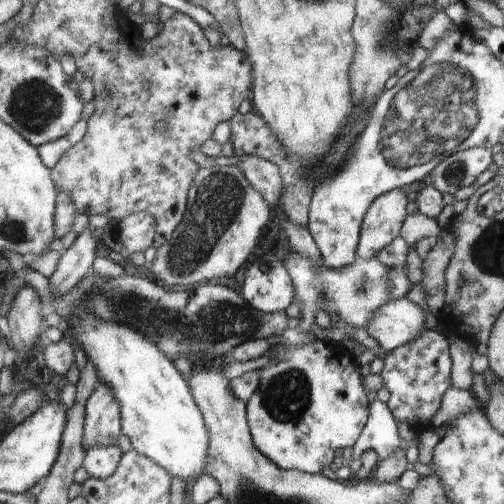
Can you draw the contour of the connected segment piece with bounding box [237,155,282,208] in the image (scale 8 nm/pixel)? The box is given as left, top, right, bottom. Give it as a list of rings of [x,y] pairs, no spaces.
[[[254,155],[241,157],[237,165],[241,166],[244,176],[264,201],[272,204],[272,208],[276,208],[282,196],[282,180],[278,166]]]

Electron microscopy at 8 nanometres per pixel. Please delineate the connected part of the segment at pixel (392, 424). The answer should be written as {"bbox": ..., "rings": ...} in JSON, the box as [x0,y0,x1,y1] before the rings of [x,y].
{"bbox":[352,400,408,461],"rings":[[[372,400],[371,420],[360,432],[361,436],[353,447],[352,458],[360,459],[367,450],[374,450],[378,455],[378,461],[387,460],[400,448],[406,448],[408,442],[403,442],[398,432],[397,421],[390,413],[387,404],[380,400]]]}

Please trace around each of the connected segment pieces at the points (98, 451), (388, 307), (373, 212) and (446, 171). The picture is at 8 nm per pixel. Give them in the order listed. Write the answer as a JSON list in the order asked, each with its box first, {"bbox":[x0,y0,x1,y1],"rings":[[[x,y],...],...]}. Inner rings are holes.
[{"bbox":[85,445,124,479],"rings":[[[95,445],[87,452],[85,468],[91,477],[108,479],[119,471],[124,459],[122,448],[116,445]]]},{"bbox":[366,298,426,352],"rings":[[[408,298],[390,300],[380,306],[366,332],[390,352],[418,338],[426,328],[426,312]]]},{"bbox":[357,189,406,260],"rings":[[[395,189],[378,196],[362,220],[357,257],[371,260],[400,234],[400,226],[406,216],[406,194]]]},{"bbox":[431,147,493,194],"rings":[[[471,147],[464,151],[456,150],[451,155],[443,156],[434,162],[434,168],[431,171],[434,188],[440,193],[454,194],[460,188],[472,185],[478,176],[493,163],[492,156],[491,150],[483,147]]]}]

